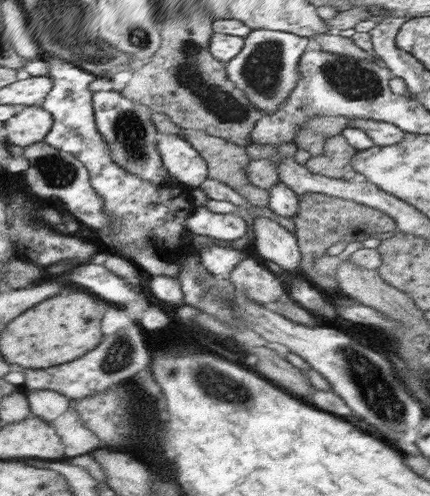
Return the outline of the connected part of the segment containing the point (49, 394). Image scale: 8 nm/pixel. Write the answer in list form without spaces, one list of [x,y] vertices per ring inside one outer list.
[[[21,388],[30,414],[43,422],[51,423],[67,410],[68,399],[49,390],[29,391]]]

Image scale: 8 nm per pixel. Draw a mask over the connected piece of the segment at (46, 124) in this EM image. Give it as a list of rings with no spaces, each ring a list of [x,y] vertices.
[[[25,106],[4,122],[5,145],[29,146],[41,142],[51,128],[51,115],[40,106]]]

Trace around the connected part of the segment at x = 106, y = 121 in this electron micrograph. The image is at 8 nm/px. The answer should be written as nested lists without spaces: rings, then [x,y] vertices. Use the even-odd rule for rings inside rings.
[[[105,90],[92,93],[92,114],[95,126],[101,138],[107,144],[109,158],[113,164],[123,168],[129,174],[135,174],[141,180],[147,180],[151,186],[163,186],[170,180],[163,168],[156,149],[156,132],[151,122],[151,110],[139,102],[121,96],[120,92]]]

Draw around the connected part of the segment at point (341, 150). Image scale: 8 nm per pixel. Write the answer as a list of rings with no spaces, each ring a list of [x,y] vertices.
[[[340,134],[332,136],[329,144],[325,146],[325,152],[311,154],[305,168],[310,173],[327,178],[341,178],[343,167],[351,164],[351,157],[355,151]]]

